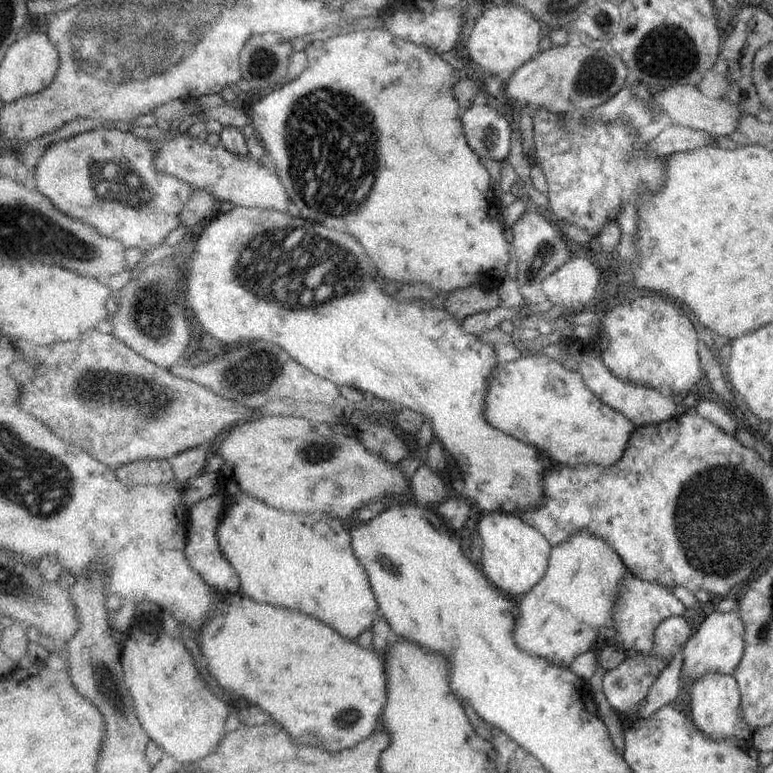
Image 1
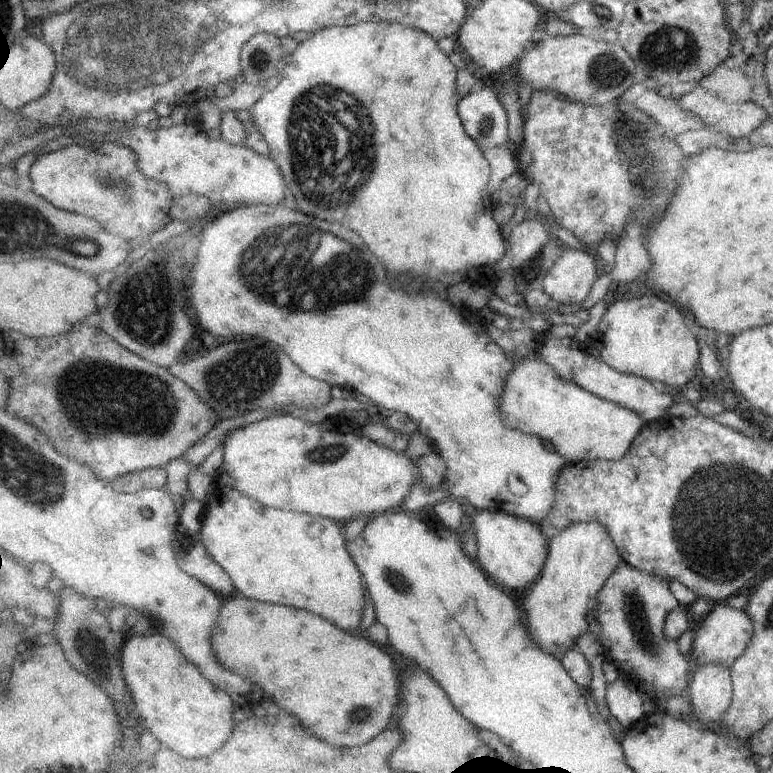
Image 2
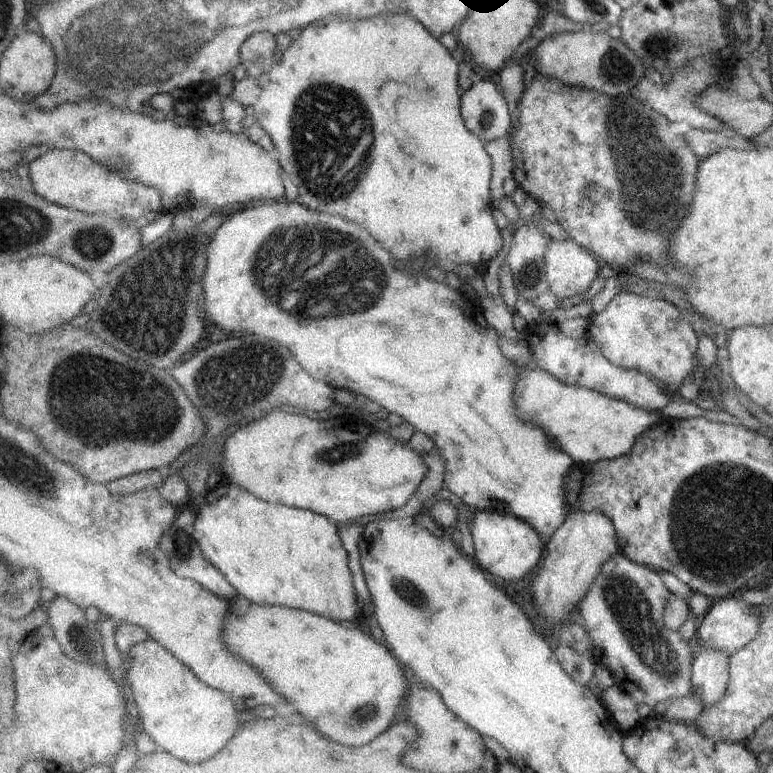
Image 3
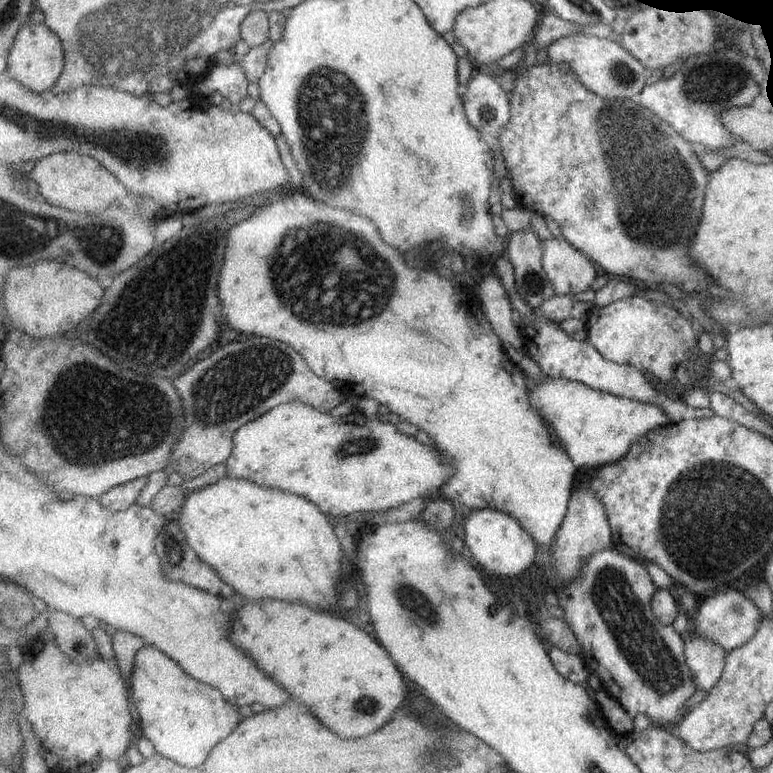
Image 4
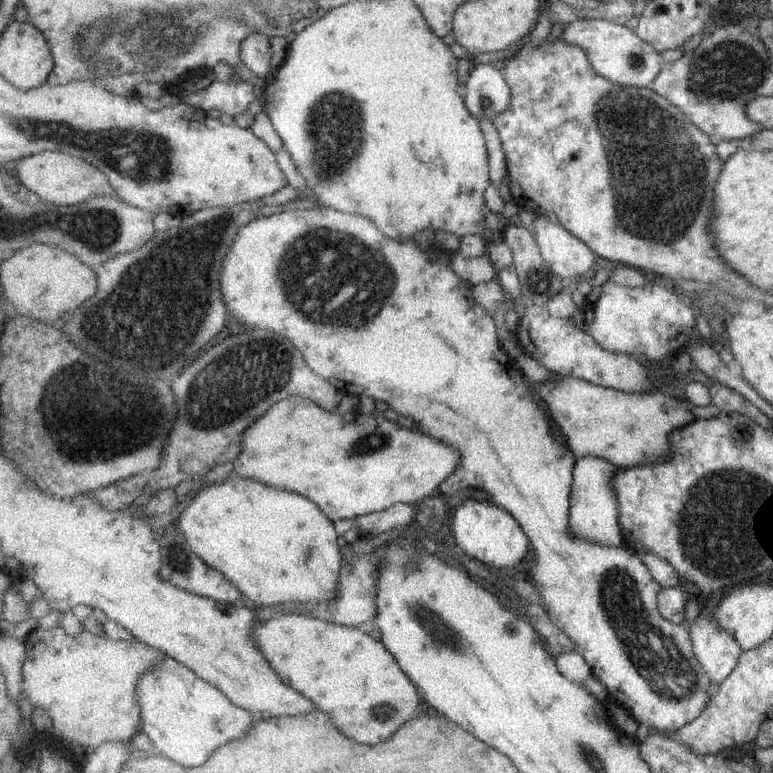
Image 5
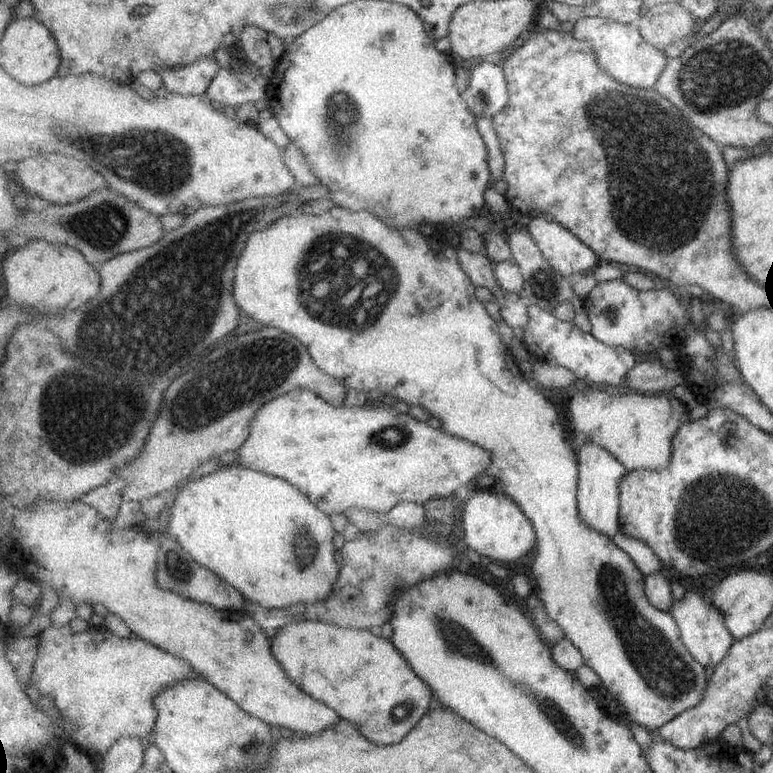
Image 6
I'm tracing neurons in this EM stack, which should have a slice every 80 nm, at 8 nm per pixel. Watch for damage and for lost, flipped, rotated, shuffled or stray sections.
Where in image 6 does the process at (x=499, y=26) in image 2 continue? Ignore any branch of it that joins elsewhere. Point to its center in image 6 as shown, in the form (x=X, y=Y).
(x=482, y=29)

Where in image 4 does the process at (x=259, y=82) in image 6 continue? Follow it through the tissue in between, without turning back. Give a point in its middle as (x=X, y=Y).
(x=231, y=81)

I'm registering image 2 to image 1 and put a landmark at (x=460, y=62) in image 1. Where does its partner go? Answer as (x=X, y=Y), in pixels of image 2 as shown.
(x=456, y=54)

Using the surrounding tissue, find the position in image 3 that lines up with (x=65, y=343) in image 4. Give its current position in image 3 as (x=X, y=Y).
(x=61, y=332)

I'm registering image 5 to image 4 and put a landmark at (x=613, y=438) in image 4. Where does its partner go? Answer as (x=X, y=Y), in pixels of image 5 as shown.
(x=617, y=437)

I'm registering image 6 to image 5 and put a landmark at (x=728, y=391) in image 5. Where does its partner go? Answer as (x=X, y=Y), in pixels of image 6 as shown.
(x=720, y=393)

